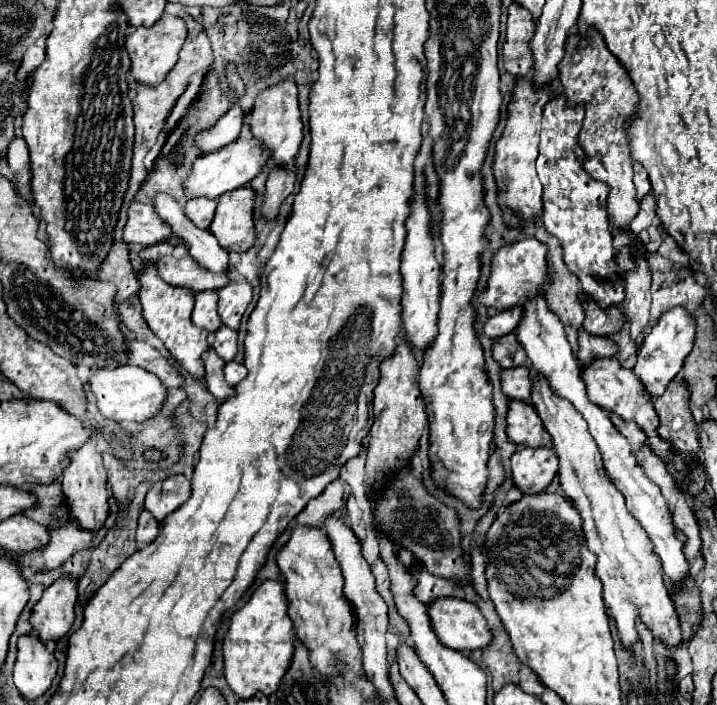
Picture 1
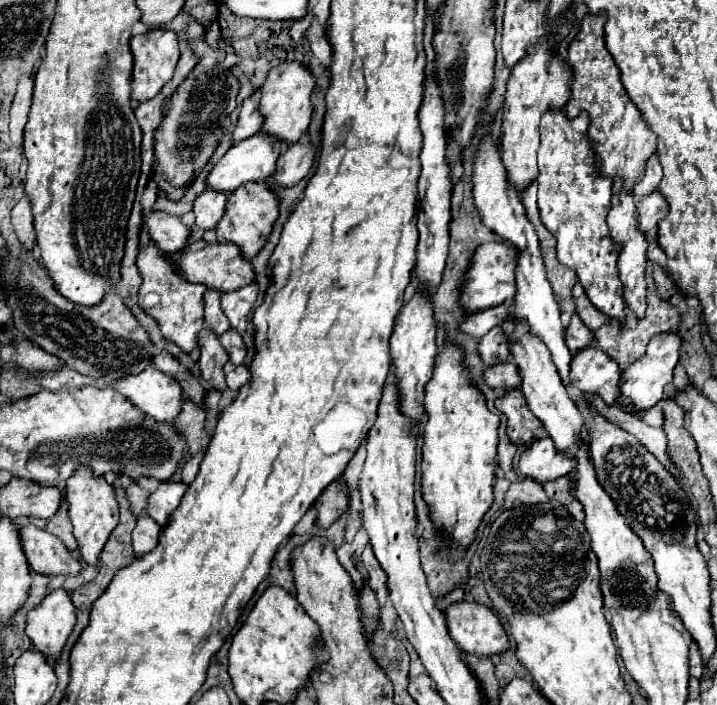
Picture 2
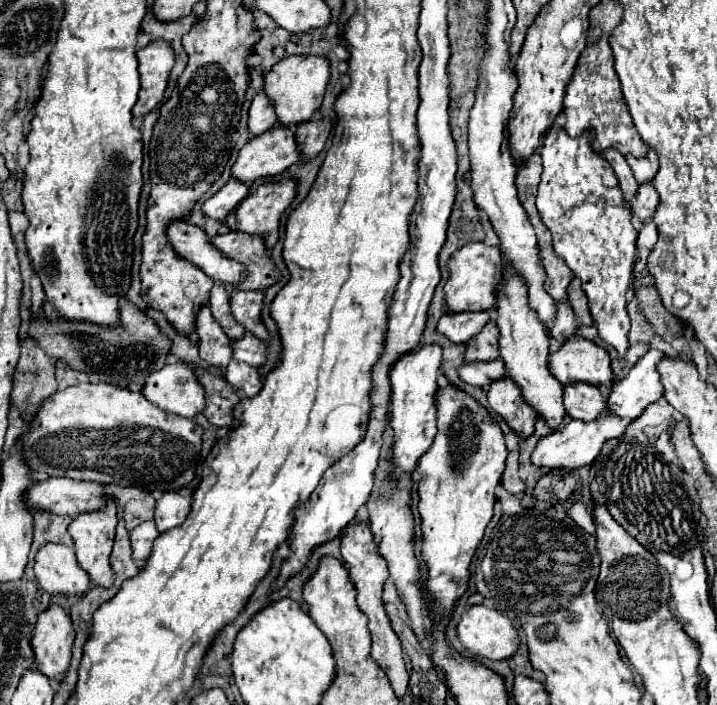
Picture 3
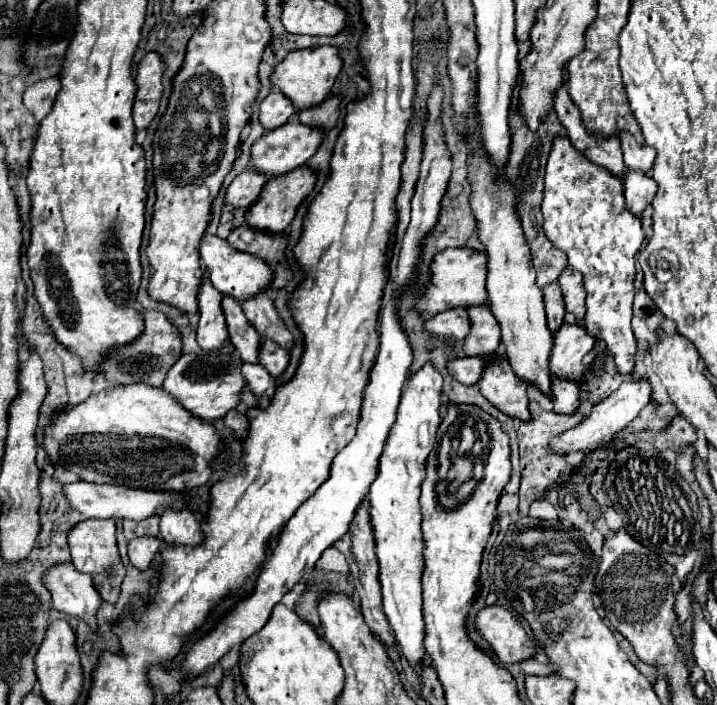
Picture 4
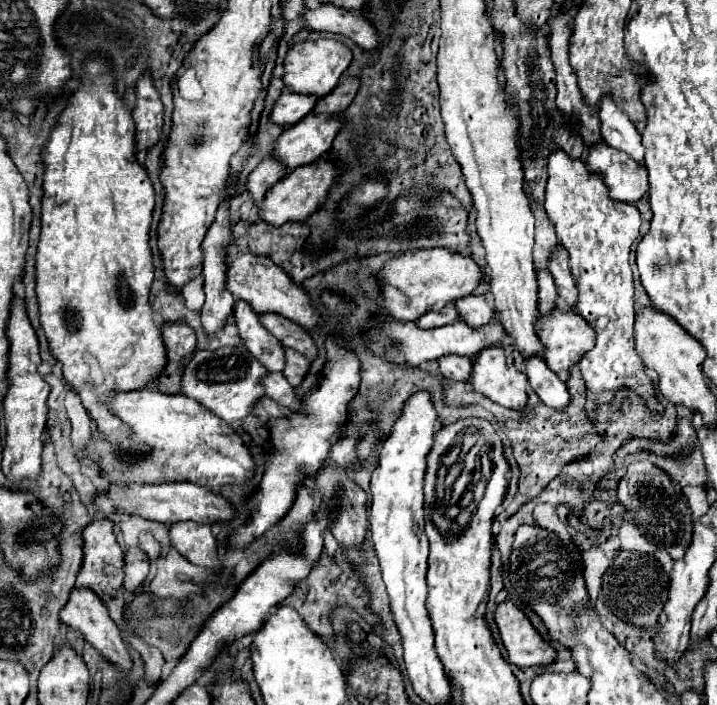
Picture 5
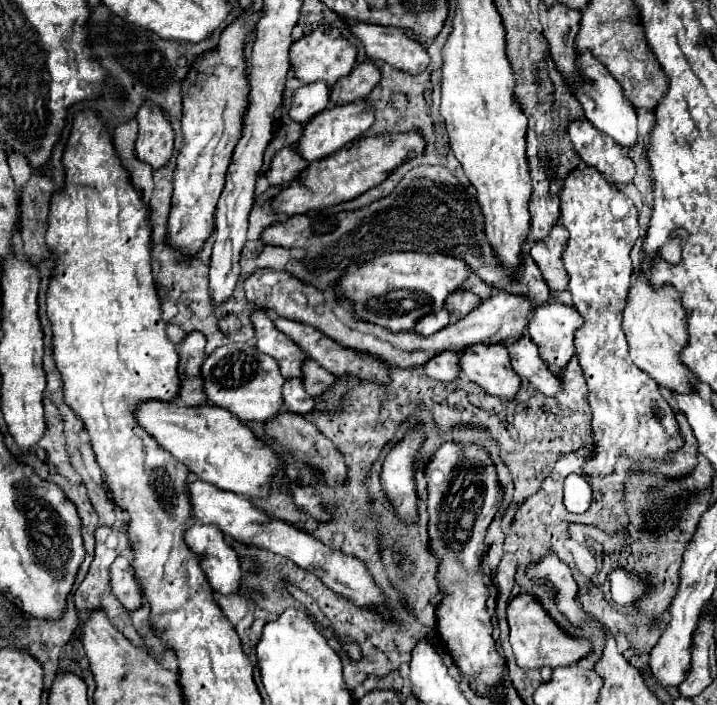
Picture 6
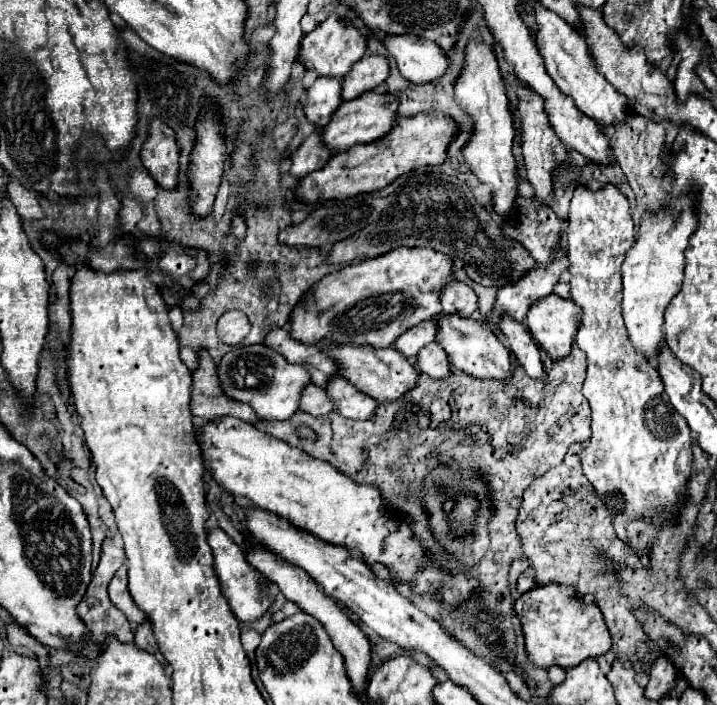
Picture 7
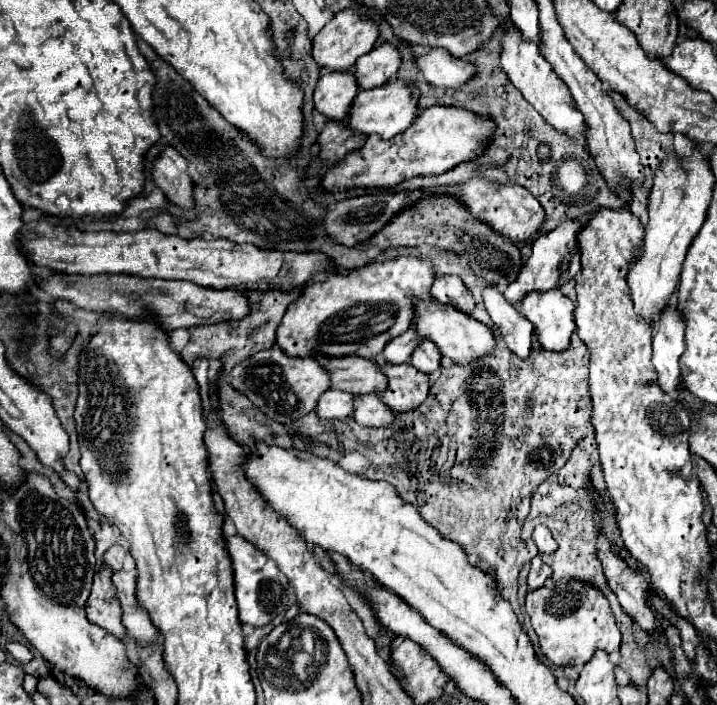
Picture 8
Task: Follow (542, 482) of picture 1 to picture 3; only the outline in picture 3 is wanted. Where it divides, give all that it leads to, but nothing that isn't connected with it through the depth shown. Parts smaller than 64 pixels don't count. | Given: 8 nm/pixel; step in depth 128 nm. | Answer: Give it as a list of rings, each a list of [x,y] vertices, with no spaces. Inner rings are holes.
[[[648,350],[636,364],[634,368],[630,370],[630,374],[624,378],[624,380],[618,380],[614,384],[614,390],[610,392],[608,400],[606,400],[606,414],[598,416],[596,420],[592,422],[584,422],[584,420],[572,420],[570,424],[566,424],[564,428],[556,430],[554,434],[542,438],[532,454],[532,460],[534,464],[538,464],[540,468],[548,468],[548,470],[554,470],[554,468],[566,468],[566,470],[576,470],[580,466],[586,466],[586,464],[592,464],[594,458],[600,454],[602,446],[612,440],[612,438],[620,438],[626,430],[626,426],[636,420],[644,408],[652,402],[656,402],[662,394],[664,394],[664,388],[662,388],[662,382],[660,382],[660,376],[658,376],[658,370],[656,370],[656,364],[664,358],[662,352],[658,350]]]

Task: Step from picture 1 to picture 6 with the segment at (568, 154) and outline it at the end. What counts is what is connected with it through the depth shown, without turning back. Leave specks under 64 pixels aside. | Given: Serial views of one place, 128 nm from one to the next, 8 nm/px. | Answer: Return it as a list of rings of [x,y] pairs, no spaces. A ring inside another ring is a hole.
[[[590,167],[568,174],[564,186],[552,180],[552,194],[560,194],[560,214],[570,232],[562,256],[570,276],[568,290],[574,308],[584,318],[584,324],[576,330],[574,346],[590,390],[588,402],[592,408],[594,456],[582,466],[582,474],[608,476],[614,472],[620,456],[630,456],[638,462],[666,460],[684,446],[684,436],[680,434],[674,410],[662,396],[660,386],[630,360],[626,336],[622,332],[622,310],[632,280],[630,250],[638,240],[638,212],[632,206],[624,218],[614,218],[610,200],[618,192]]]

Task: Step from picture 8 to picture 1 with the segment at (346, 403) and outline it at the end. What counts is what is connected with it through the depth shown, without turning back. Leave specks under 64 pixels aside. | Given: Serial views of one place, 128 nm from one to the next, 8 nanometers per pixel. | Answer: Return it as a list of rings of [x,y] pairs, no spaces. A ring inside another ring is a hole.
[[[232,360],[232,362],[228,362],[228,364],[224,366],[224,376],[226,376],[226,382],[228,382],[230,386],[236,386],[246,374],[248,374],[248,370],[246,370],[246,366],[244,366],[242,362]]]

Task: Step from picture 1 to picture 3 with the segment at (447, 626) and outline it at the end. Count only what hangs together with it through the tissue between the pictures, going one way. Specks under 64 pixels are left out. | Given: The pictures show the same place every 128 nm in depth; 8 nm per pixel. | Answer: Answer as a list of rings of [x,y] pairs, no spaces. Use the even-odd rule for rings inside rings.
[[[486,606],[468,608],[456,630],[460,642],[474,656],[488,660],[508,660],[522,644],[510,618]]]

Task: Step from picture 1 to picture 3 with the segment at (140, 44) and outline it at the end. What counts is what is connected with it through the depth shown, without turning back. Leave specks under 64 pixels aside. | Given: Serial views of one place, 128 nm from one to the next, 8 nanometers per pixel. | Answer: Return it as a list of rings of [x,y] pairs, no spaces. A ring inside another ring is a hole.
[[[156,40],[138,52],[138,72],[140,72],[140,94],[132,108],[134,118],[142,118],[152,112],[164,96],[168,74],[174,66],[174,52],[168,42]]]

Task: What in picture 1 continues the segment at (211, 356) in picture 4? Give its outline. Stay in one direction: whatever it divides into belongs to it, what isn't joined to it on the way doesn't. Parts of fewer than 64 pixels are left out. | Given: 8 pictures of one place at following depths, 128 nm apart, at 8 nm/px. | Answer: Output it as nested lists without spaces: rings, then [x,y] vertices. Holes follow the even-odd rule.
[[[138,366],[94,370],[94,374],[90,376],[90,388],[98,400],[98,410],[102,412],[102,416],[114,422],[146,422],[160,414],[166,400],[166,388],[162,386],[160,378]]]

